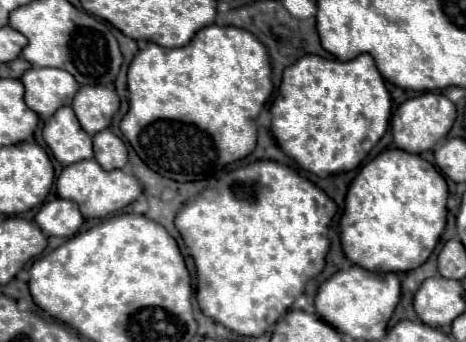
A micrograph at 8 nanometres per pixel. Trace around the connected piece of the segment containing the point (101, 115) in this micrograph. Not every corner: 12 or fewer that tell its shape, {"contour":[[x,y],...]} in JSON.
{"contour":[[81,85],[73,111],[95,135],[109,127],[119,97],[103,85]]}

